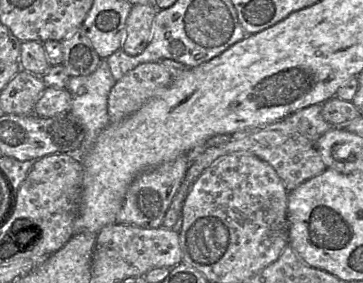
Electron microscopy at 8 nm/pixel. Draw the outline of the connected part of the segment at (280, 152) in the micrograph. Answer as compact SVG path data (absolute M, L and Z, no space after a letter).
M284 120L257 127L255 129L233 133L228 142L216 147L207 148L188 166L182 183L165 214L162 227L166 229L173 228L181 215L183 203L187 194L200 174L219 157L235 152L252 154L271 165L288 192L292 191L306 180L322 173L327 168L315 143L308 140L290 123L286 123Z

